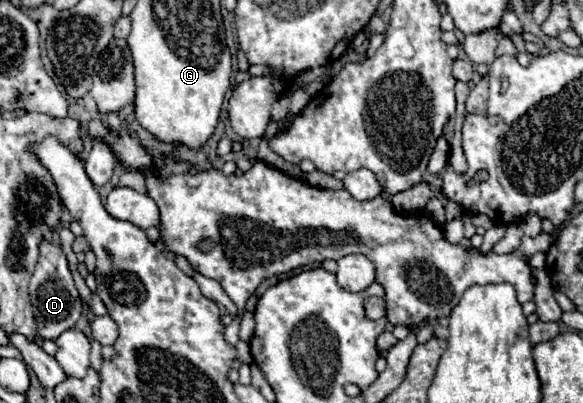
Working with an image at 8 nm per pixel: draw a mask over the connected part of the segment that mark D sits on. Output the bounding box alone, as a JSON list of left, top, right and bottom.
[30,238,82,340]

